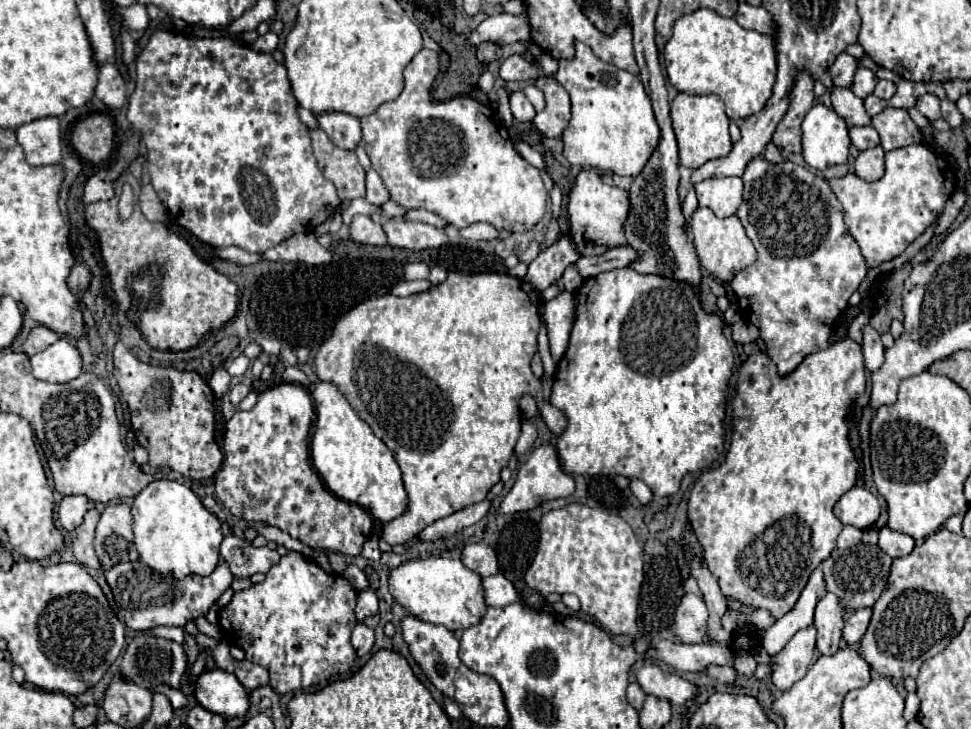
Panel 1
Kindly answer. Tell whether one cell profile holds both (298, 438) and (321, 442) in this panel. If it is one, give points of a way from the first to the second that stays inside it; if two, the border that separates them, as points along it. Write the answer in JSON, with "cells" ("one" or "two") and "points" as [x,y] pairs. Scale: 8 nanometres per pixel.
{"cells":"two","points":[[313,401],[315,418],[309,441],[309,449],[311,449],[313,467],[323,482]]}

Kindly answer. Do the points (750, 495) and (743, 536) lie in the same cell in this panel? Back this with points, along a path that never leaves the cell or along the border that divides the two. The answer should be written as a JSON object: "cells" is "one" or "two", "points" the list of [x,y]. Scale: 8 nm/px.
{"cells":"one","points":[[745,514]]}

